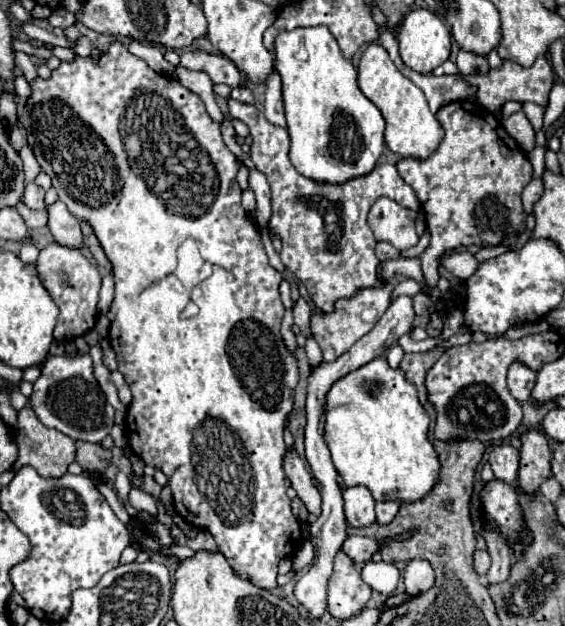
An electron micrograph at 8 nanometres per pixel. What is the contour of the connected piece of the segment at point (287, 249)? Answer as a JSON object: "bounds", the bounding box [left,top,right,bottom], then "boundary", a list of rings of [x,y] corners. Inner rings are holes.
{"bounds":[227,97,419,311],"boundary":[[[233,97],[227,99],[231,119],[243,121],[253,137],[251,159],[255,167],[267,177],[271,185],[273,217],[269,227],[279,235],[283,249],[281,263],[305,283],[315,307],[331,311],[333,303],[341,297],[353,297],[359,287],[373,287],[377,283],[375,269],[375,237],[367,225],[367,213],[379,197],[395,197],[395,201],[409,209],[419,209],[413,189],[399,177],[395,165],[377,165],[369,175],[351,179],[343,185],[317,183],[297,173],[289,161],[289,133],[283,127],[269,123],[263,111],[255,105],[241,103]]]}

